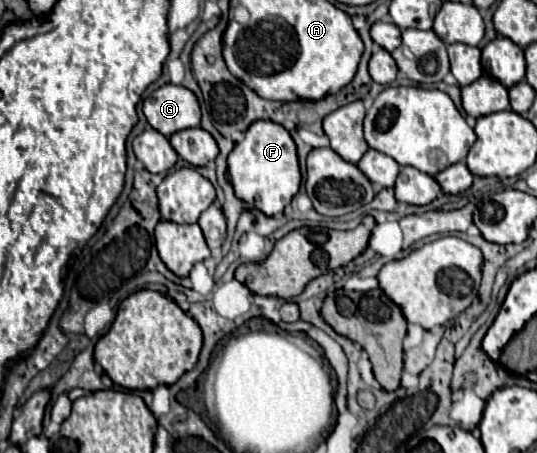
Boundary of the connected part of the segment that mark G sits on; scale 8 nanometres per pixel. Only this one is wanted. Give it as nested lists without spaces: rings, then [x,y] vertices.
[[[165,84],[143,102],[143,114],[151,128],[171,136],[185,128],[199,126],[201,112],[195,94],[183,86]]]

